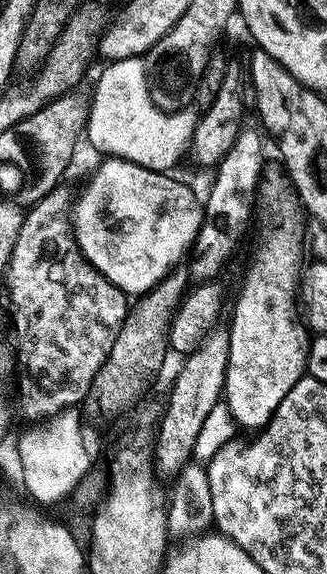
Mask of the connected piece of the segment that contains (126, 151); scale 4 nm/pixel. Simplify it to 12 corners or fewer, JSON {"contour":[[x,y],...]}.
{"contour":[[139,58],[106,65],[90,95],[87,144],[171,170],[197,112],[166,112]]}

